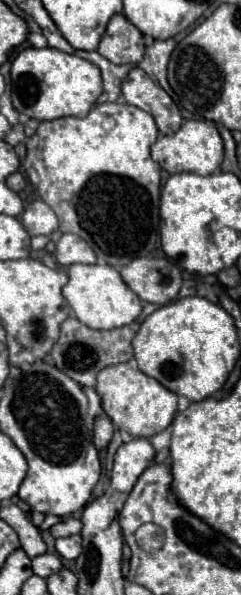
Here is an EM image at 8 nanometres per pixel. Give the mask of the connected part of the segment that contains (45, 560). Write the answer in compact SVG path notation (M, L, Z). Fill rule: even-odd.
M42 554L42 556L36 556L32 560L32 572L40 578L48 578L50 574L58 572L62 568L62 562L58 556L52 556L52 554Z

